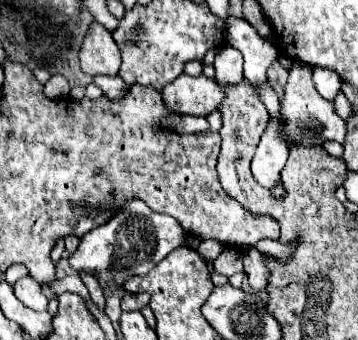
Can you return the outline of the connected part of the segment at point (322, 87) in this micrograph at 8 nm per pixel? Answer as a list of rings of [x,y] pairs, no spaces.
[[[323,67],[313,69],[313,83],[315,83],[319,95],[323,95],[325,99],[333,99],[339,93],[341,83],[337,79],[339,79],[337,73],[333,73],[331,69],[323,69]]]

